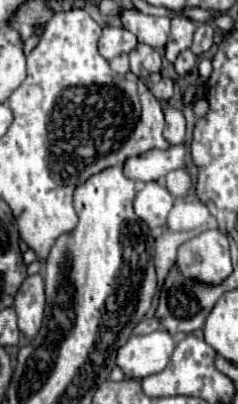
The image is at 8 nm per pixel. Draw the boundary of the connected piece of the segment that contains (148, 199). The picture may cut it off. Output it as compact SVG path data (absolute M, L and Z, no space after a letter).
M146 182L134 200L134 212L150 226L164 226L168 212L174 206L174 196L156 182Z

